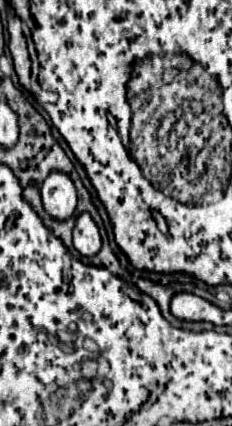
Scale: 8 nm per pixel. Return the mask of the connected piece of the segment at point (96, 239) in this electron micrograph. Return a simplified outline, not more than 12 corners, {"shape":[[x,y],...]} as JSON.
{"shape":[[85,211],[77,217],[73,245],[81,255],[101,249],[101,233]]}

